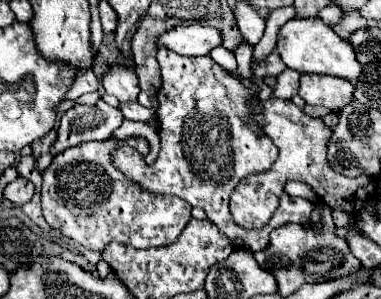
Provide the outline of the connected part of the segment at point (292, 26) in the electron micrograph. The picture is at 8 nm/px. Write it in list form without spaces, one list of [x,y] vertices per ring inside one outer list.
[[[292,18],[292,20],[288,20],[278,34],[276,50],[282,58],[282,62],[300,74],[330,74],[330,76],[338,76],[338,78],[356,82],[362,72],[362,64],[356,60],[356,54],[354,54],[350,42],[342,40],[320,18],[308,18],[308,20]]]

